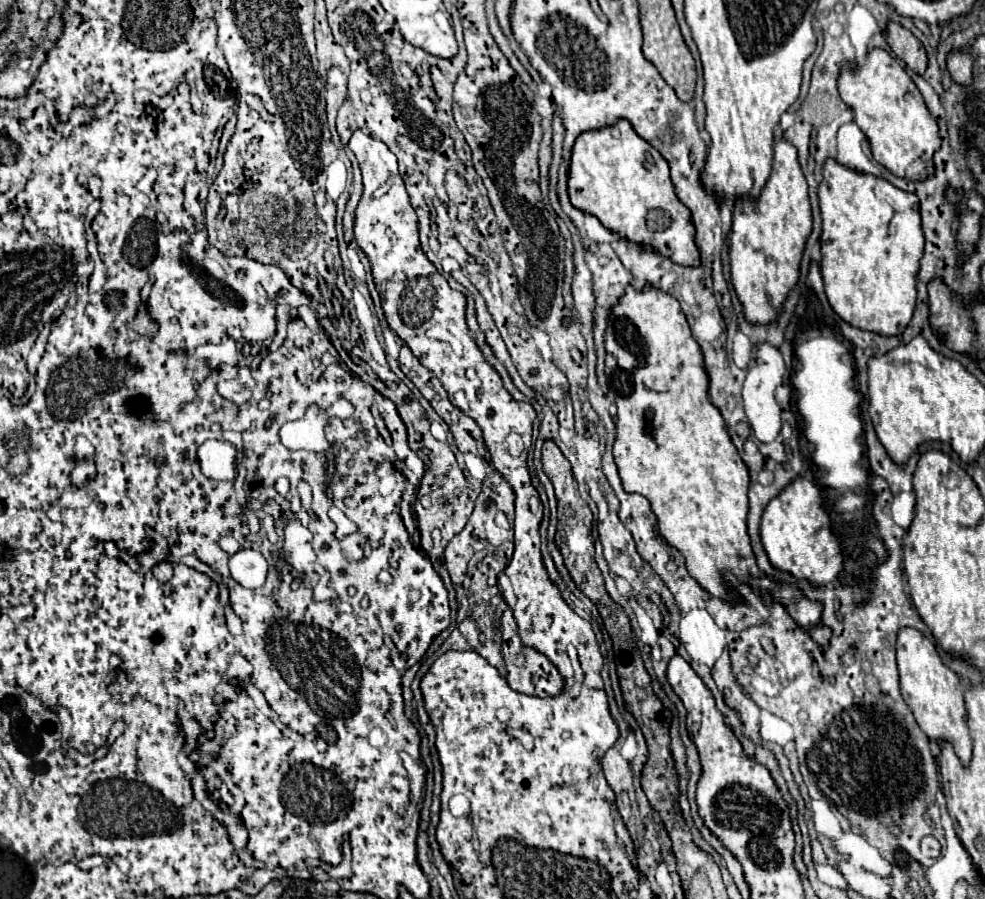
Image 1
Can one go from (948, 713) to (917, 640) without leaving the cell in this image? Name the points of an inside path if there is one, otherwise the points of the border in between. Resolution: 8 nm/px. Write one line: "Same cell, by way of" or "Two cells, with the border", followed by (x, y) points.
Same cell, by way of (938, 706), (912, 655)

